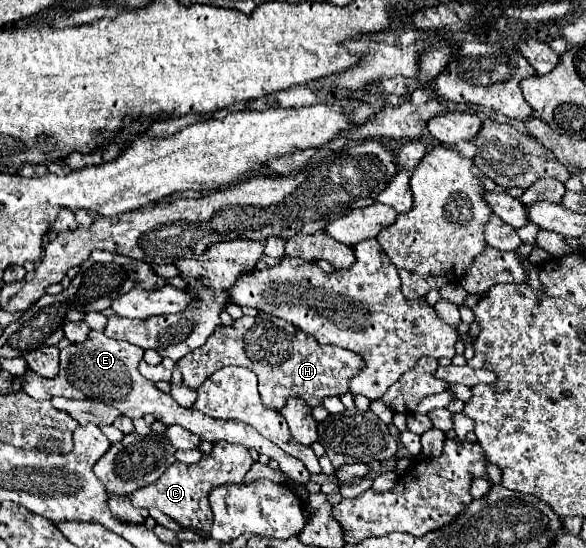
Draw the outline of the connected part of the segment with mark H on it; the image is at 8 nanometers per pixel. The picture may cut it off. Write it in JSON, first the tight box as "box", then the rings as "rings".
{"box":[177,313,363,411],"rings":[[[267,313],[235,319],[231,327],[219,325],[205,345],[177,361],[183,383],[189,389],[197,389],[213,371],[225,365],[251,369],[259,379],[263,405],[275,411],[281,411],[289,397],[299,397],[309,407],[321,405],[321,401],[329,395],[341,397],[349,393],[351,377],[363,369],[361,355],[351,355],[351,351],[335,345],[319,345],[305,331],[299,331],[291,323]]]}

